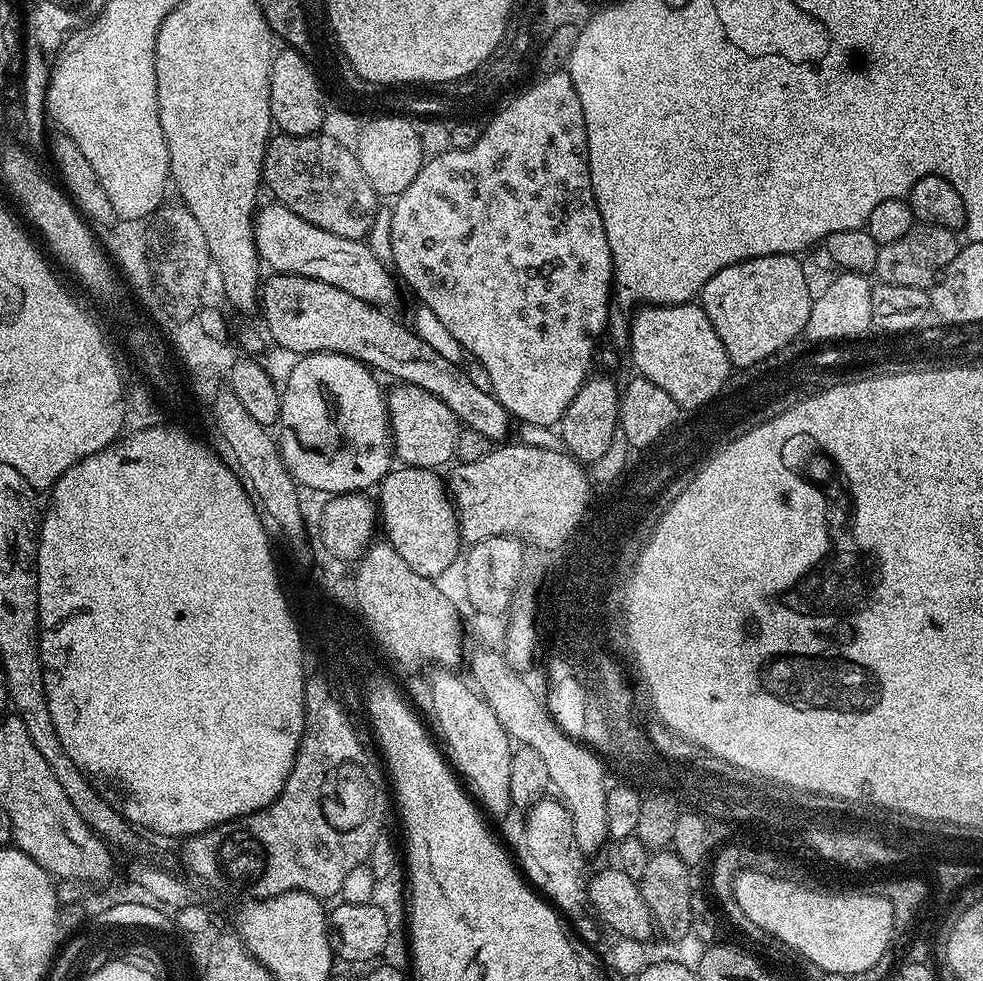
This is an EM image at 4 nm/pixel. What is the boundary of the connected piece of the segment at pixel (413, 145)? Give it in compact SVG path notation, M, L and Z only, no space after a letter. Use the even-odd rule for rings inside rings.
M379 120L375 124L363 125L354 151L362 166L362 174L366 174L370 186L380 198L400 196L402 190L418 178L418 170L426 159L418 132L400 120Z

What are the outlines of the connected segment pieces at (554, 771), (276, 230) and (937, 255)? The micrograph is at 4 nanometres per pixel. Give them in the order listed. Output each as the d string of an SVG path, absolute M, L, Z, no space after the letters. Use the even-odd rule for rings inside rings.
M476 650L472 652L472 676L481 696L498 714L498 722L504 724L513 741L521 740L523 747L539 757L543 775L561 792L562 803L573 820L575 847L581 853L596 852L609 839L606 826L606 798L609 785L604 784L604 764L596 752L573 740L555 723L545 701L528 689L521 673L513 665L502 661L496 652Z
M271 202L259 209L254 217L254 238L256 239L256 253L260 256L261 261L265 265L272 267L271 271L276 274L285 276L305 276L306 278L314 278L318 282L330 282L330 286L338 286L338 290L346 290L346 294L354 294L354 298L362 298L367 304L375 304L377 306L388 306L388 303L396 296L396 284L393 273L390 271L389 265L383 259L380 259L371 251L368 244L364 240L351 240L350 238L338 238L338 234L330 234L330 230L322 230L318 226L314 226L310 222L306 222L302 218L298 218L298 214L294 214L285 204L279 202Z
M917 223L909 232L902 234L902 238L880 245L875 279L890 286L931 289L941 274L948 269L950 262L954 262L954 258L960 253L962 244L961 241L956 241L956 236L957 233L953 229Z

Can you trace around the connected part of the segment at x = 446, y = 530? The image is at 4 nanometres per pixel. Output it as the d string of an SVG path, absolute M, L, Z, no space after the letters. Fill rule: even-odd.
M396 466L378 485L378 516L382 522L384 519L387 543L398 550L398 555L410 570L414 570L414 574L429 578L440 578L462 556L456 505L452 502L447 483L436 476L439 475L431 468Z

